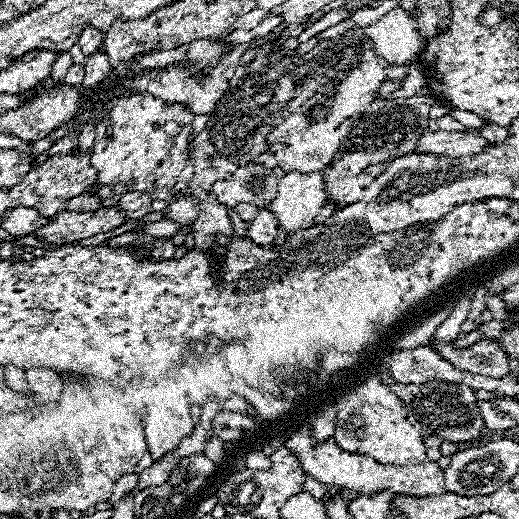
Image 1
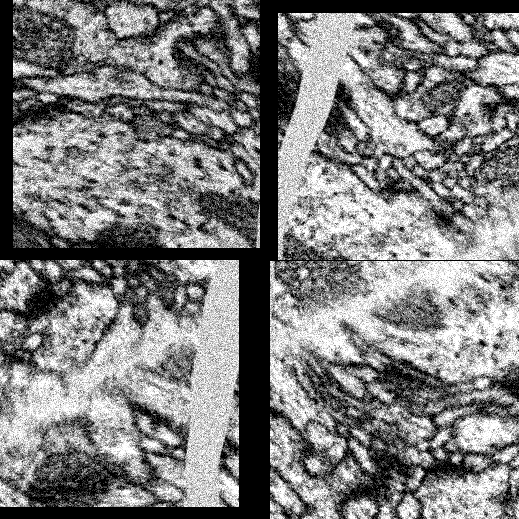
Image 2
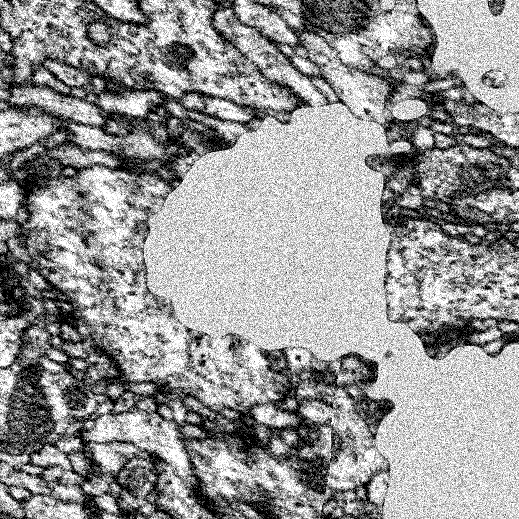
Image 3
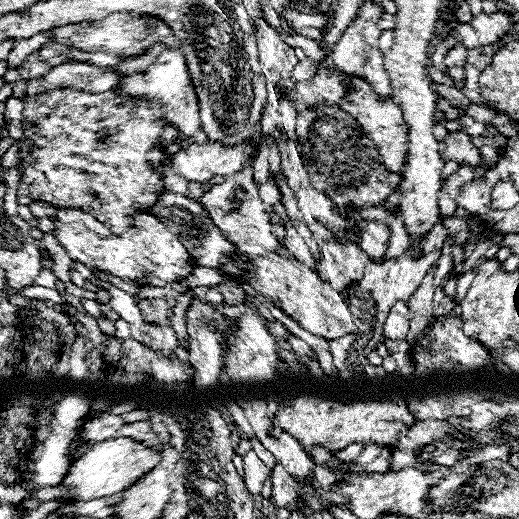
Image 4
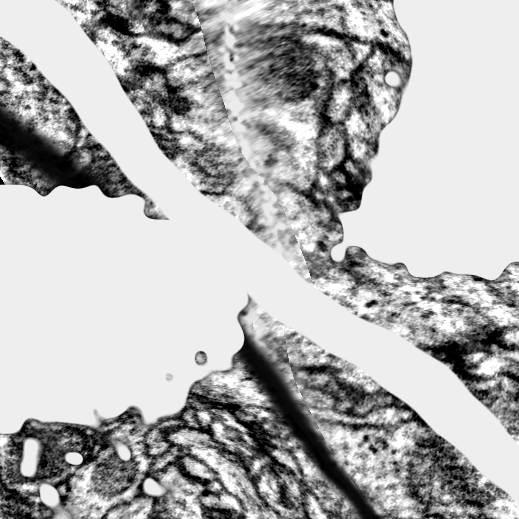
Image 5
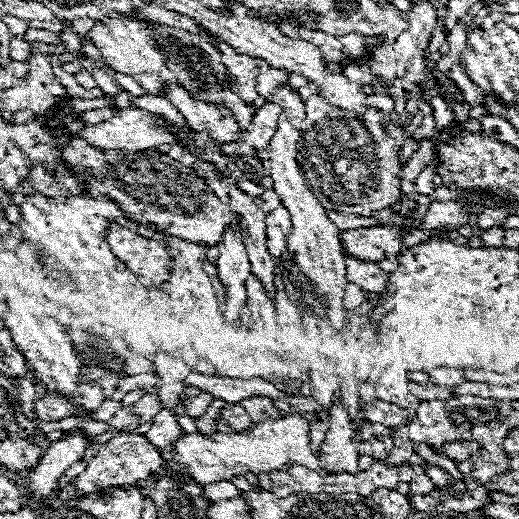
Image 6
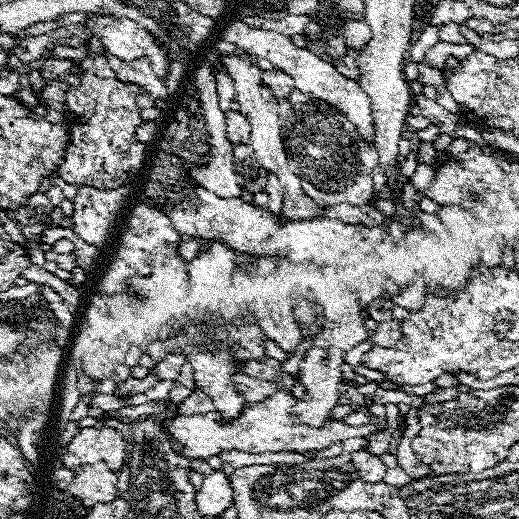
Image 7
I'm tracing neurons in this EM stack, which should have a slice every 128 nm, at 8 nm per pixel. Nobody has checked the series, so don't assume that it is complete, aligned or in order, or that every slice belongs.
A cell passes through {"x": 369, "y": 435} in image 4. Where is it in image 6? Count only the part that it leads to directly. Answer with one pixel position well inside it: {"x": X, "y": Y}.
{"x": 209, "y": 457}

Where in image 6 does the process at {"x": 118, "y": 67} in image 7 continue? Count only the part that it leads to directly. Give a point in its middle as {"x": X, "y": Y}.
{"x": 26, "y": 11}

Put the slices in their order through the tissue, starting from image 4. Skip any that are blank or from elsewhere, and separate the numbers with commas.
4, 7, 6, 1, 5, 2, 3

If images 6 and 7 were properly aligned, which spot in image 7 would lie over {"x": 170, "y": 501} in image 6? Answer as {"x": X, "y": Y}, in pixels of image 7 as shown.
{"x": 145, "y": 494}

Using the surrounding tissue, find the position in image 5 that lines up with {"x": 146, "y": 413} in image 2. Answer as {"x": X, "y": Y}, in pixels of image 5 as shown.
{"x": 326, "y": 0}

